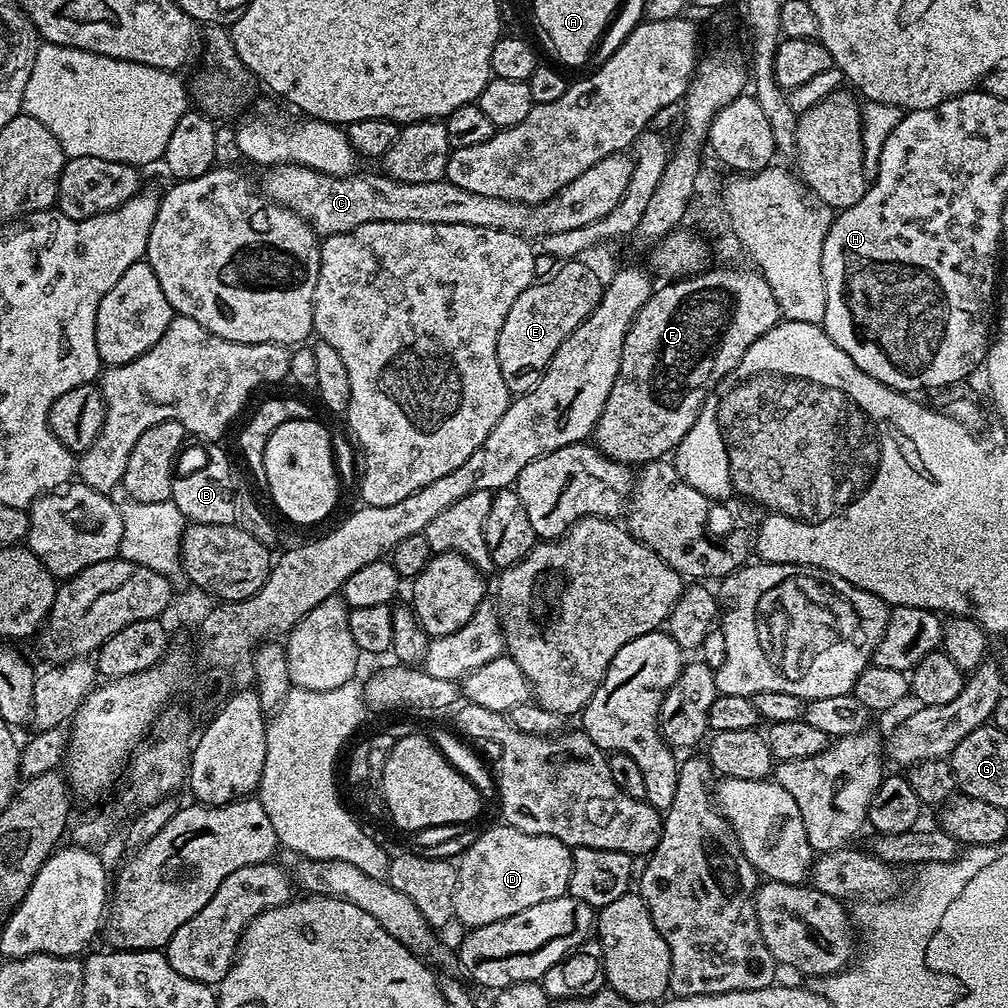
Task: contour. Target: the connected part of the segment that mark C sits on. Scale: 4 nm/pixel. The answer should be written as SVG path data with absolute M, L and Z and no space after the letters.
M612 153L600 159L579 175L574 182L570 182L544 203L524 204L512 203L506 199L488 198L485 195L473 194L460 186L454 186L447 180L438 182L402 182L393 180L387 174L374 176L368 172L350 176L327 176L318 170L310 170L306 166L297 164L273 164L267 169L264 176L263 195L274 204L289 208L297 212L321 237L333 236L354 230L366 222L434 222L438 225L474 225L486 226L487 229L498 229L503 232L514 232L530 238L539 238L546 233L562 233L564 230L581 229L592 222L600 221L606 214L614 210L626 192L630 174L633 173L633 159L625 153Z

